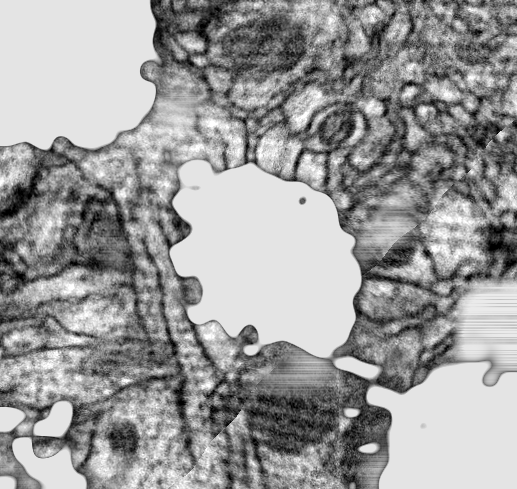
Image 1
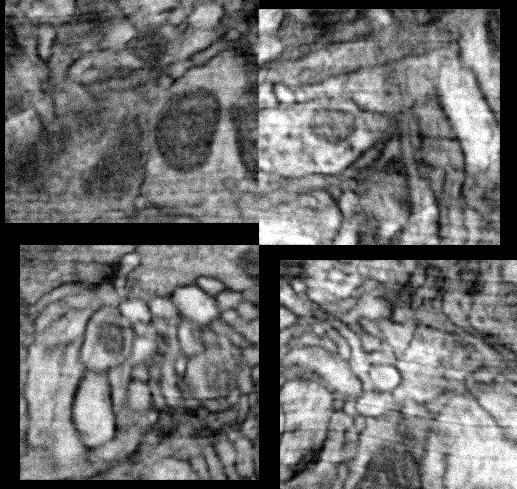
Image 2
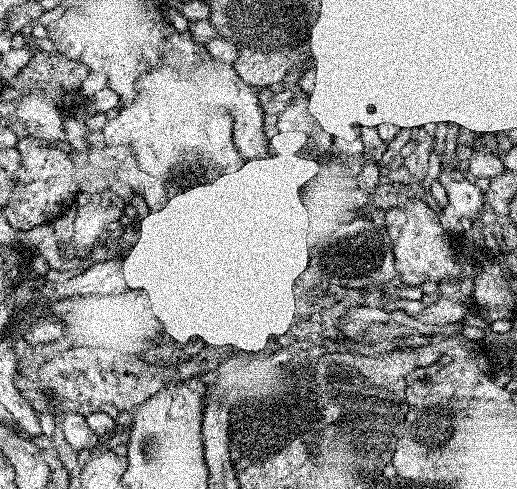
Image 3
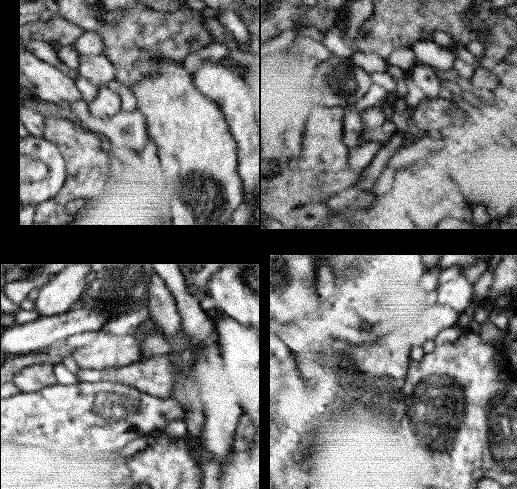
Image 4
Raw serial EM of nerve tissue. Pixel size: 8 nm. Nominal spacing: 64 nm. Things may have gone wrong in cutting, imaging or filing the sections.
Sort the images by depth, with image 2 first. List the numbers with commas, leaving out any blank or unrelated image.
2, 4, 1, 3

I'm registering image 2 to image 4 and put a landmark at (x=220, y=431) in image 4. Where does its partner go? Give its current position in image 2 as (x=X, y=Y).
(x=434, y=157)

